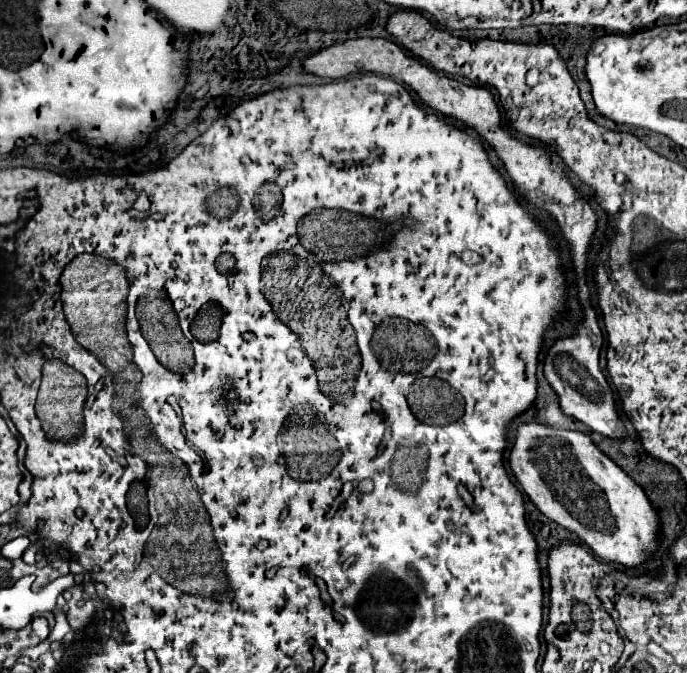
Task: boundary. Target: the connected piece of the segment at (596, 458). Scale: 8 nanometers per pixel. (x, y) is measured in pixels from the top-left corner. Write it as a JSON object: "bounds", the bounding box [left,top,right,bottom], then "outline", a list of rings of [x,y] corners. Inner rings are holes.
{"bounds":[509,422,659,568],"outline":[[[521,422],[517,426],[515,444],[509,450],[509,466],[531,502],[547,518],[575,532],[605,562],[617,562],[633,568],[643,564],[649,552],[655,552],[659,518],[651,508],[643,488],[637,486],[607,454],[603,454],[587,434],[559,430],[541,422]]]}

